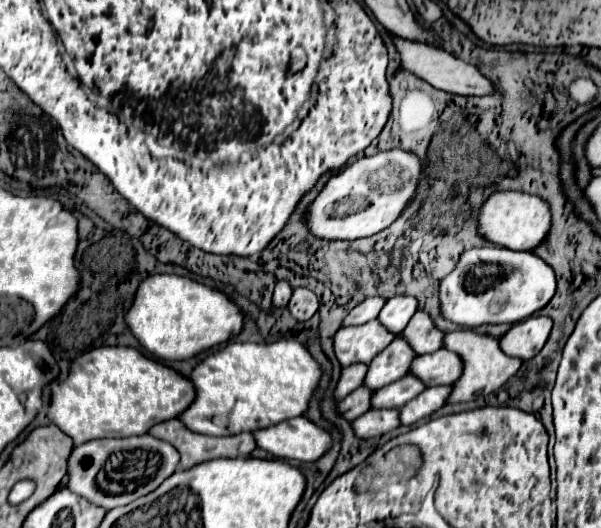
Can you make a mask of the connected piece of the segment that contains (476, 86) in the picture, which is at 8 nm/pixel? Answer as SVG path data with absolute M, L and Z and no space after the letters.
M394 36L394 44L402 56L402 66L406 70L412 70L412 74L424 78L428 84L432 84L438 90L444 90L448 94L460 94L460 96L490 96L490 94L498 92L494 82L490 78L486 78L482 72L478 72L476 66L466 64L464 60L460 60L440 48L424 46L424 44L410 42L410 40L396 38L396 36Z

